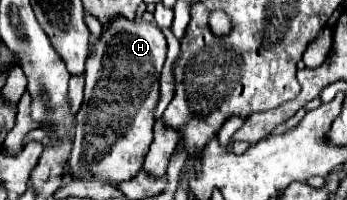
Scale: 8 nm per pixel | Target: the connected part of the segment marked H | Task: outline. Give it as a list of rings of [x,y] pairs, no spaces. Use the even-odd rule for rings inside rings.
[[[117,17],[117,21],[109,21],[103,25],[103,33],[97,41],[91,43],[91,55],[87,57],[85,67],[85,99],[81,109],[75,115],[75,137],[73,151],[69,157],[71,173],[75,177],[99,177],[107,183],[119,183],[133,177],[149,151],[153,141],[153,111],[157,107],[157,77],[161,75],[161,67],[165,63],[167,43],[161,29],[155,23],[147,21],[125,21],[125,17]]]

